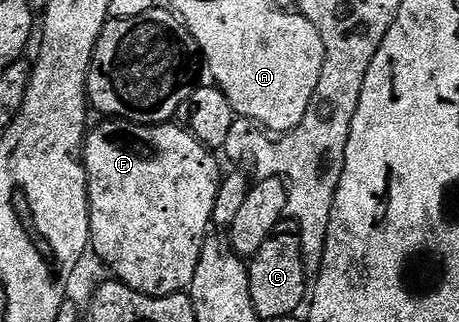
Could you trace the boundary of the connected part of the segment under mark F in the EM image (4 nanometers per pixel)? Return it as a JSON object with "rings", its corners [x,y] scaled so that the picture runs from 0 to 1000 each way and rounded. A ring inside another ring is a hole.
{"rings":[[[244,363],[237,382],[218,382],[209,398],[190,410],[183,435],[183,522],[192,540],[192,671],[196,674],[196,767],[209,792],[246,842],[251,863],[277,891],[290,891],[314,916],[381,916],[416,894],[423,835],[431,835],[436,789],[444,770],[447,742],[455,739],[453,705],[464,702],[462,665],[475,624],[475,593],[484,553],[479,506],[468,494],[464,472],[447,457],[407,391],[390,394],[383,376],[364,382],[316,382],[290,376],[279,363]]]}

